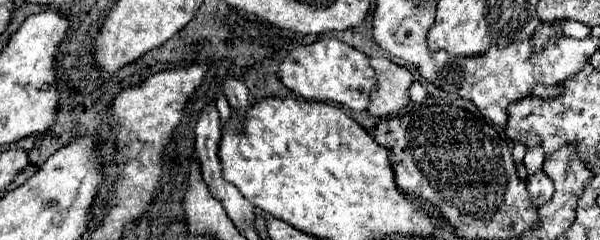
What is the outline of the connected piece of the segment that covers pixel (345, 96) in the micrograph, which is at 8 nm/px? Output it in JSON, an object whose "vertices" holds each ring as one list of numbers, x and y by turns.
{"vertices":[[324,38,290,50,280,64,278,78,286,88,306,100,334,102,350,110,366,110,368,96,376,86,376,76,368,64,368,56,334,38]]}

